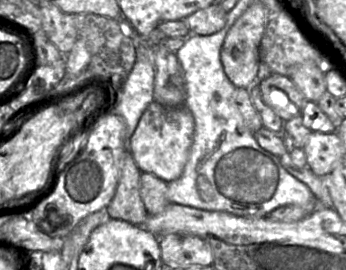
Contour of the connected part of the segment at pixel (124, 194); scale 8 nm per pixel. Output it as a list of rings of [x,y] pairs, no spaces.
[[[130,151],[124,152],[121,175],[115,194],[106,207],[111,219],[118,219],[142,226],[147,219],[147,211],[140,196],[141,171]]]

